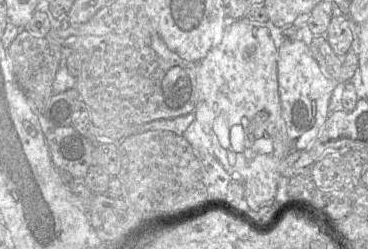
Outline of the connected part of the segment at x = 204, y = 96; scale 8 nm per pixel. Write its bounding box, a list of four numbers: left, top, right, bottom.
[194,19,290,211]

